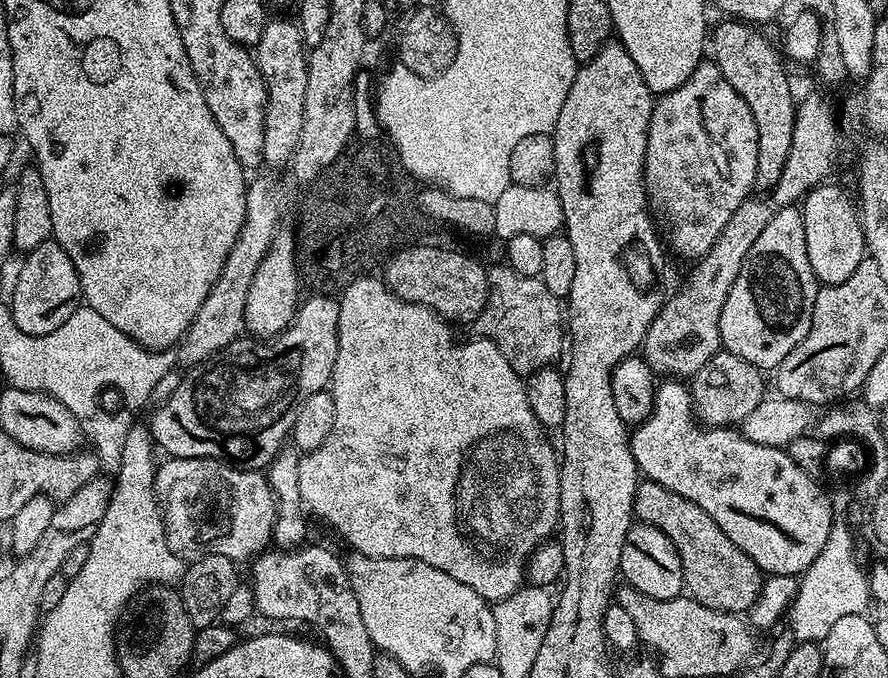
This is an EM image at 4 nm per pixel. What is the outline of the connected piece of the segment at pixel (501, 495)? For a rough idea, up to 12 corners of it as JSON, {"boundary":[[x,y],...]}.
{"boundary":[[360,276],[303,503],[486,601],[560,523],[493,340]]}

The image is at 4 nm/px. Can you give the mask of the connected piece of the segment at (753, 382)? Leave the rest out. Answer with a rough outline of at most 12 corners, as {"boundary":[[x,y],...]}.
{"boundary":[[719,351],[690,378],[694,416],[743,425],[764,399],[761,369]]}

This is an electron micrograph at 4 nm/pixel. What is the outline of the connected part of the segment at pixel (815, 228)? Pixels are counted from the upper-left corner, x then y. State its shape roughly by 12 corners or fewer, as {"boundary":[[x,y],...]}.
{"boundary":[[833,182],[800,213],[821,285],[846,282],[866,258],[857,201]]}

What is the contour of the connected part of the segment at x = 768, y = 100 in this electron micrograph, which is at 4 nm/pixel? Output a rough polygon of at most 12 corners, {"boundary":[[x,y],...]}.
{"boundary":[[743,19],[710,32],[711,63],[754,114],[755,187],[782,176],[797,97],[781,53]]}

